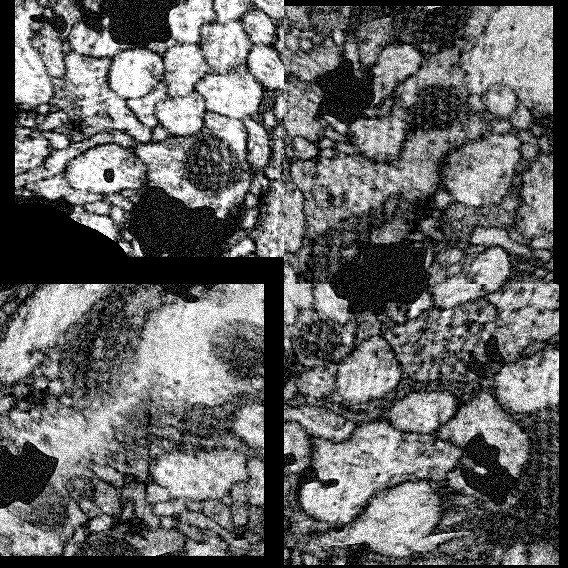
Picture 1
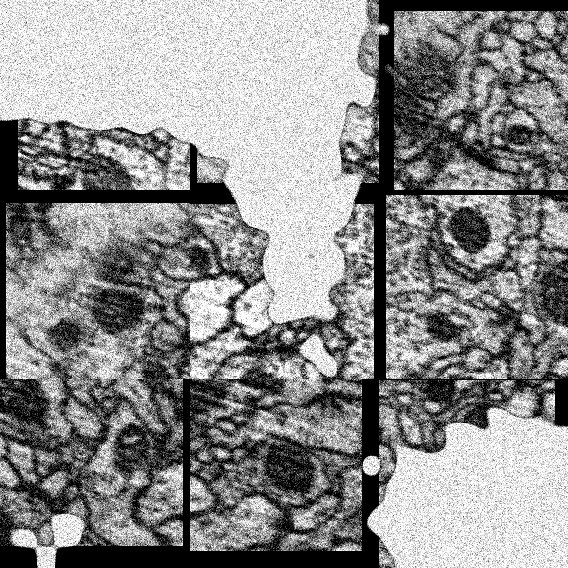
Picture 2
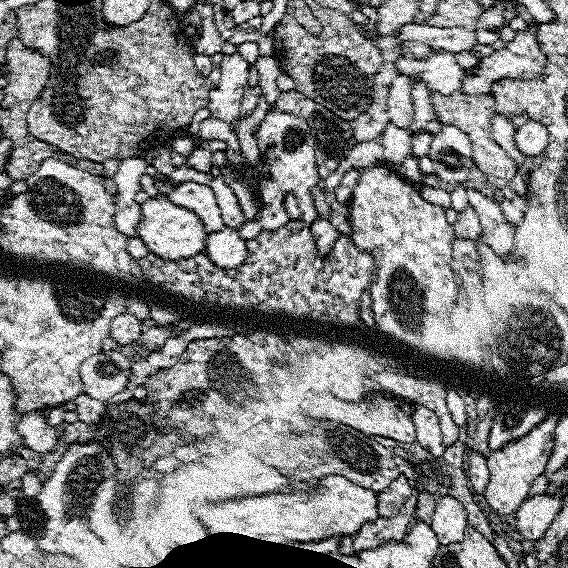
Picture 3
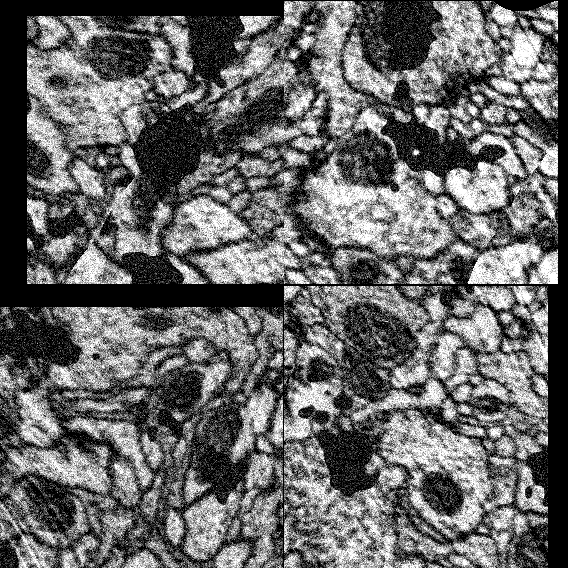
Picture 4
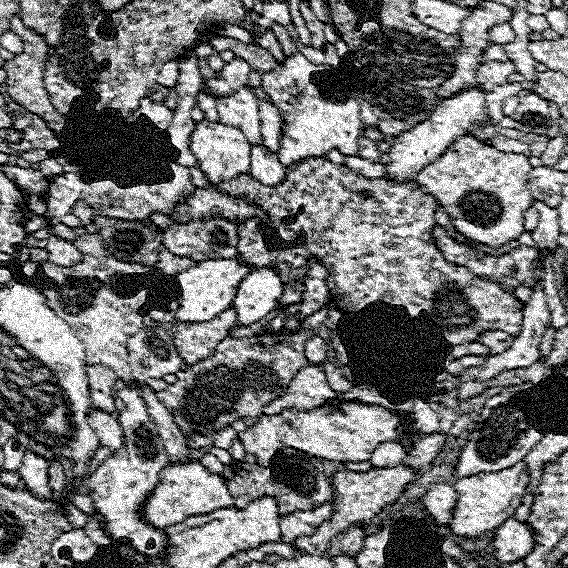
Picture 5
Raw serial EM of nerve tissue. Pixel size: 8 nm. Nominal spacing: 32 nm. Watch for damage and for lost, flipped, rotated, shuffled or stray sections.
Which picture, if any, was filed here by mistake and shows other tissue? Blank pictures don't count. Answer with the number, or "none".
1

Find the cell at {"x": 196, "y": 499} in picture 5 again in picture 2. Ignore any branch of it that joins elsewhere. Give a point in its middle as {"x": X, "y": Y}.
{"x": 176, "y": 491}

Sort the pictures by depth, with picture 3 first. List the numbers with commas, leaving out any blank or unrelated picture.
3, 4, 2, 5

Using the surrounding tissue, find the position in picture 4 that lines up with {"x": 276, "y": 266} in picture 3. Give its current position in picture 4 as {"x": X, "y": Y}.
{"x": 304, "y": 472}

